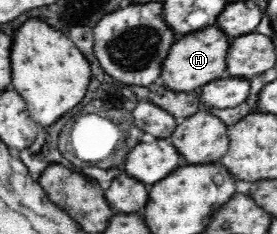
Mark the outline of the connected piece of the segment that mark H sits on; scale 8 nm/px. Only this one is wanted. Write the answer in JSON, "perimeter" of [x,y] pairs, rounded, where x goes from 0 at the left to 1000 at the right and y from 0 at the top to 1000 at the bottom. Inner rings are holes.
{"perimeter":[[[780,107],[646,162],[646,188],[617,205],[617,239],[599,252],[603,274],[592,265],[585,308],[574,316],[596,372],[625,393],[690,393],[769,342],[805,338],[805,325],[816,333],[812,239],[819,239],[830,171],[834,162],[812,154]]]}

